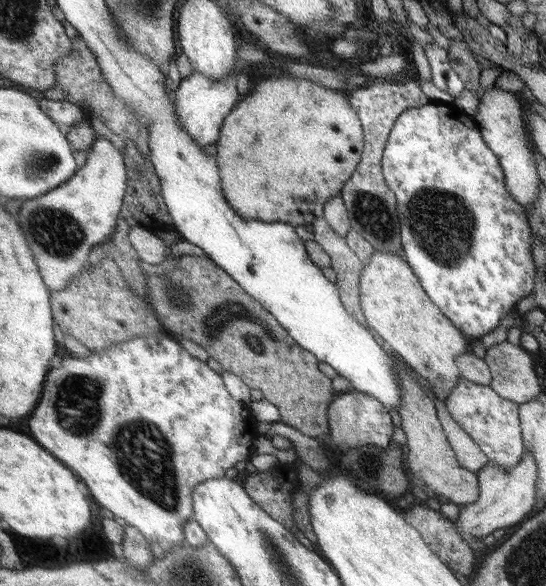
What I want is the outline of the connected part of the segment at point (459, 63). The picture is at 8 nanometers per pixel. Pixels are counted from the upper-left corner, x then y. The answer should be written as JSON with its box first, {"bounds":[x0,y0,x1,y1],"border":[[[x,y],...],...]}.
{"bounds":[447,39,485,101],"border":[[[450,39],[450,49],[447,50],[447,57],[453,70],[463,80],[464,89],[469,89],[478,101],[481,101],[481,97],[485,93],[479,84],[481,64],[475,60],[466,43],[457,41],[457,39]]]}

